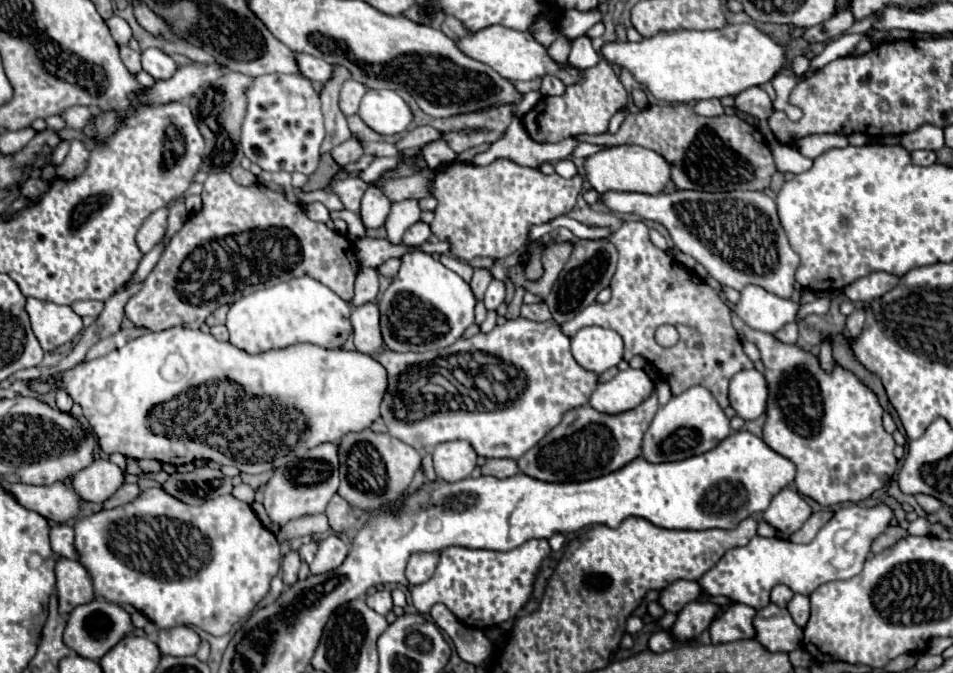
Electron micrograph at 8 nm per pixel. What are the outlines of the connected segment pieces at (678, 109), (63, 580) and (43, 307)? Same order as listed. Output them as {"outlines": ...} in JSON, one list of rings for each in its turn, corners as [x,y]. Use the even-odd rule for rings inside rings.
{"outlines":[[[[690,104],[648,106],[636,114],[628,114],[618,134],[578,136],[592,144],[638,144],[662,154],[672,166],[672,180],[682,190],[730,192],[730,190],[766,190],[776,172],[776,164],[764,136],[738,116],[706,118],[698,116]]],[[[58,558],[56,562],[56,590],[60,600],[60,614],[68,616],[76,606],[92,602],[94,584],[88,570],[78,560]],[[68,604],[72,608],[68,608]]],[[[28,298],[26,314],[30,316],[34,336],[46,352],[70,342],[82,330],[82,318],[62,304]]]]}

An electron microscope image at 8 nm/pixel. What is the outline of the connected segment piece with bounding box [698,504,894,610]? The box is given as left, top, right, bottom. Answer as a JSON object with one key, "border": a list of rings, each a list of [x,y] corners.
{"border":[[[886,504],[874,508],[848,506],[838,510],[810,544],[794,544],[780,538],[754,536],[750,544],[742,548],[730,548],[720,558],[720,562],[698,580],[698,584],[706,594],[726,596],[756,610],[770,602],[770,590],[776,584],[784,584],[792,592],[810,596],[820,584],[856,576],[862,570],[866,556],[870,554],[872,540],[878,538],[882,530],[886,530],[892,518],[894,512]]]}

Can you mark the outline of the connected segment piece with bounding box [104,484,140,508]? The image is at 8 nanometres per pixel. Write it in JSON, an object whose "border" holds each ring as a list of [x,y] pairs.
{"border":[[[124,484],[124,486],[104,504],[104,508],[116,508],[116,506],[122,506],[122,504],[126,504],[126,502],[132,502],[138,494],[140,494],[138,484]]]}

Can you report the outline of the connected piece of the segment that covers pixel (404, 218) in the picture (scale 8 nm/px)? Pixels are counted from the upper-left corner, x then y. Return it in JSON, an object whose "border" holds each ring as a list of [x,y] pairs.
{"border":[[[410,198],[410,200],[402,200],[402,202],[394,202],[392,204],[392,210],[386,218],[386,232],[388,232],[388,242],[390,244],[402,244],[402,236],[404,232],[416,224],[420,220],[420,204],[418,200]]]}

